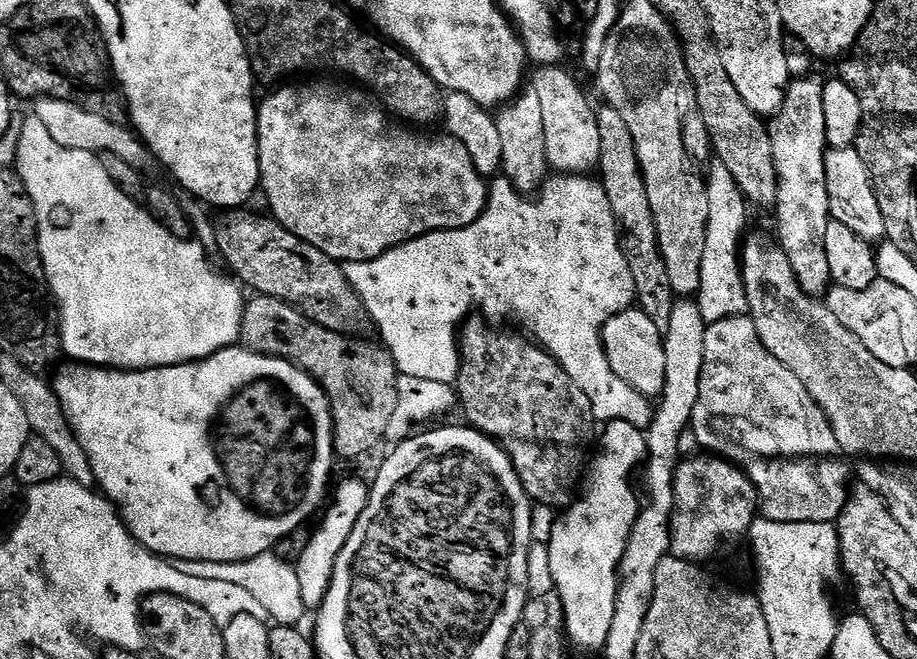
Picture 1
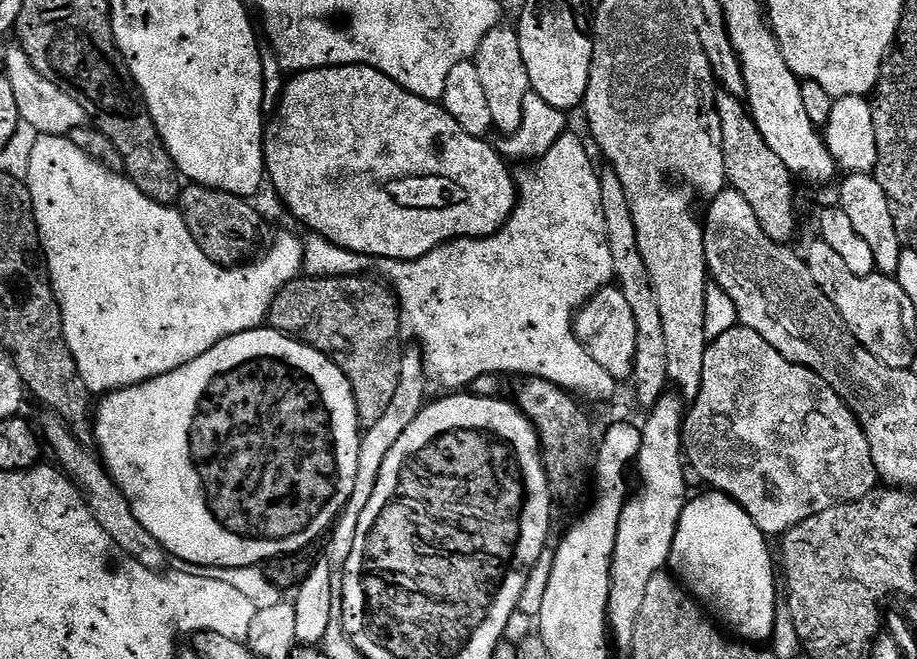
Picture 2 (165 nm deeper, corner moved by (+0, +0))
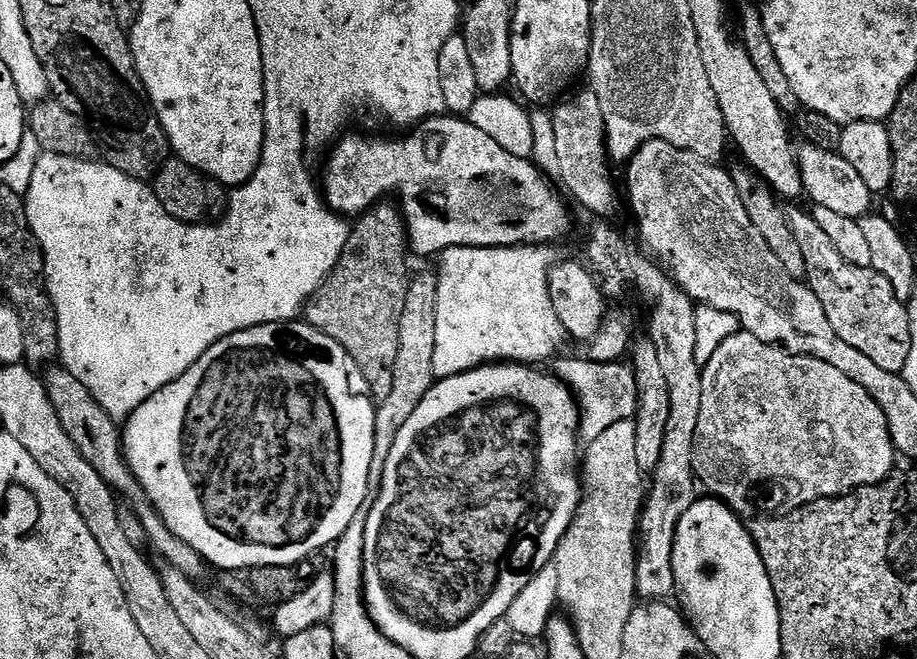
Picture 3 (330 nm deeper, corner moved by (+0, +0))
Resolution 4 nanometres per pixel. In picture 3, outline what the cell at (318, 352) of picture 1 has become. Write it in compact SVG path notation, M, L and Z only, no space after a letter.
M389 202L377 203L375 208L368 209L363 216L359 217L351 225L348 241L342 250L342 254L338 258L338 262L334 266L334 270L327 278L324 279L323 286L316 291L308 303L305 304L302 313L303 319L310 326L314 326L318 330L322 330L322 334L326 334L330 338L334 338L334 342L338 342L338 346L342 346L342 350L346 350L346 354L356 363L356 370L359 379L365 380L368 383L366 389L367 395L373 401L379 402L386 399L390 394L390 389L394 386L394 362L398 362L398 329L402 326L402 313L406 306L406 294L408 293L408 286L410 283L410 275L408 276L408 256L410 257L410 245L408 243L408 225L404 223L404 213L395 203L388 204Z

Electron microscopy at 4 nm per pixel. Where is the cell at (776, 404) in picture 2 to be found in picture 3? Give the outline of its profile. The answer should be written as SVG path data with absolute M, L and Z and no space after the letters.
M746 331L735 332L718 350L714 350L714 358L703 365L700 381L702 382L702 410L698 413L698 430L694 434L694 470L697 481L709 488L713 497L719 498L732 509L733 512L743 513L744 499L748 495L756 496L760 492L760 487L773 488L778 495L784 499L784 508L791 510L800 508L804 504L809 504L815 500L825 500L831 496L842 496L846 492L854 492L858 488L865 488L871 484L881 484L888 479L894 471L892 459L897 459L898 453L892 447L892 435L886 422L886 414L882 414L882 406L870 398L854 378L846 378L835 366L830 366L830 362L822 362L813 356L796 356L793 352L788 352L779 344L767 344L754 334Z

